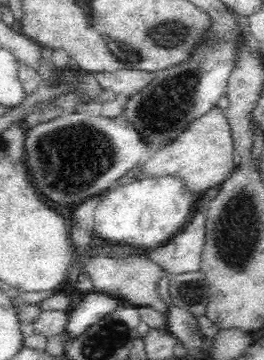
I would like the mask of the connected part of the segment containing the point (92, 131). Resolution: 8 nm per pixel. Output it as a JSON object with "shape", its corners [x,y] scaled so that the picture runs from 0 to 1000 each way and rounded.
{"shape":[[[314,306],[254,322],[227,322],[186,339],[152,339],[133,353],[91,358],[91,436],[83,450],[106,486],[106,503],[144,547],[197,558],[227,575],[269,575],[314,567],[409,525],[508,458],[542,447],[572,422],[564,408],[523,389],[515,361],[470,333],[462,319],[428,328],[337,322]]]}

